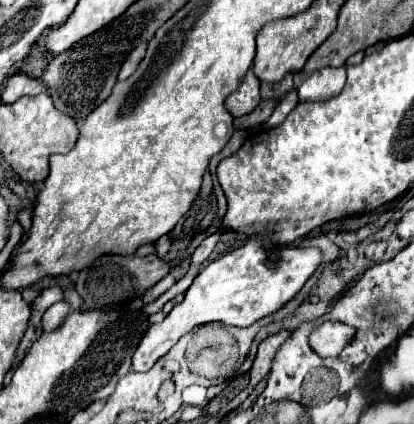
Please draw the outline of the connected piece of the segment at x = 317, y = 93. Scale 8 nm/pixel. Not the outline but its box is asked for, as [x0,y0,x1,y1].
[297,67,345,101]

